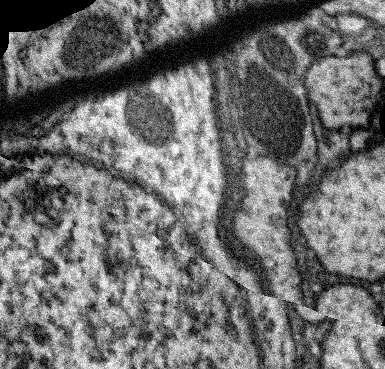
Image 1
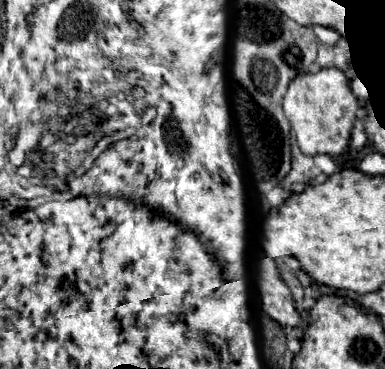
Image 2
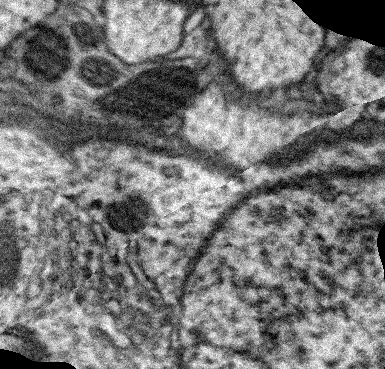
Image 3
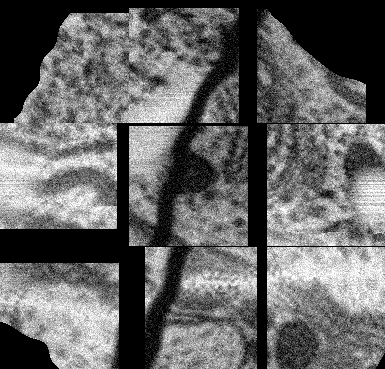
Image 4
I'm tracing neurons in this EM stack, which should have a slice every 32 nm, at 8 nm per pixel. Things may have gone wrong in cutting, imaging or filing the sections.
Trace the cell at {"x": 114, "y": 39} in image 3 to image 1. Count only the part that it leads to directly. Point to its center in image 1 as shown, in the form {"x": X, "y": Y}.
{"x": 347, "y": 91}

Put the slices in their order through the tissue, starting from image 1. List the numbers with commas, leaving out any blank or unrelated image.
1, 4, 3, 2

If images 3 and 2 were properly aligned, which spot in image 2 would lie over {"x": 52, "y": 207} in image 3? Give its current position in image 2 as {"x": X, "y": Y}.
{"x": 142, "y": 67}

